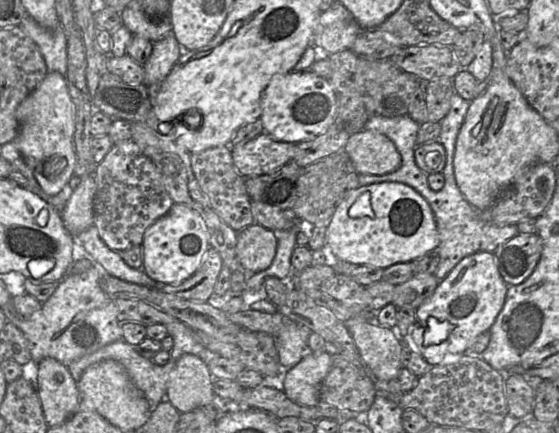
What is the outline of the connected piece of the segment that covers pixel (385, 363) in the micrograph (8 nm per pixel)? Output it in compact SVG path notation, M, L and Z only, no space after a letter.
M364 318L347 319L344 325L374 376L383 381L397 379L403 366L401 340L394 332L390 328L368 323Z

